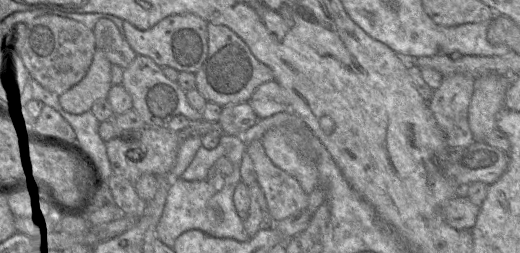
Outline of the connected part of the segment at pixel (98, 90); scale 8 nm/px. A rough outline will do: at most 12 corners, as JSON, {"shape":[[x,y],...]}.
{"shape":[[97,49],[85,78],[63,97],[75,115],[108,98],[112,63]]}

